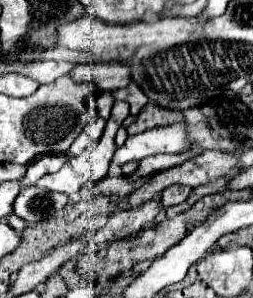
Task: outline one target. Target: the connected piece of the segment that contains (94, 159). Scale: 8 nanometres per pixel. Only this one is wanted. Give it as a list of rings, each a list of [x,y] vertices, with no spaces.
[[[116,101],[100,143],[92,149],[86,149],[86,153],[66,161],[60,171],[52,175],[44,175],[42,179],[38,179],[36,185],[48,191],[58,191],[58,189],[82,189],[82,187],[102,181],[108,173],[108,165],[116,151],[114,135],[120,129],[122,121],[128,117],[128,113],[130,113],[128,103]]]

